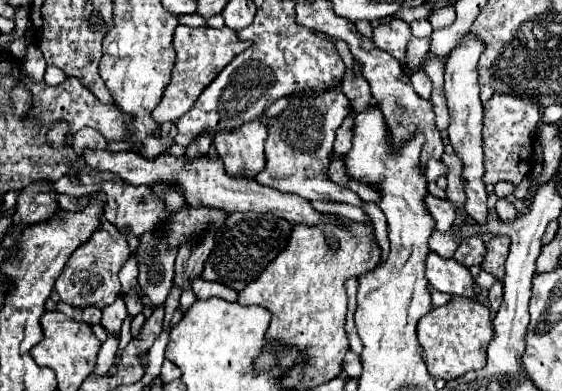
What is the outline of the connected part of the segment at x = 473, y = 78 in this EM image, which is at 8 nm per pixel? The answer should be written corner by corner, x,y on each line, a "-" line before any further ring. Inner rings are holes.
465,33
461,41
451,49
447,63
445,63
445,97
449,103
449,141
455,149
455,153
463,161
463,185
467,193
467,205
465,213
475,219
475,223
485,223
489,211
487,211
487,191
483,183
483,149
481,149
481,99
479,99
479,75
477,75
477,61
481,53
485,51
483,39
479,39
473,33

